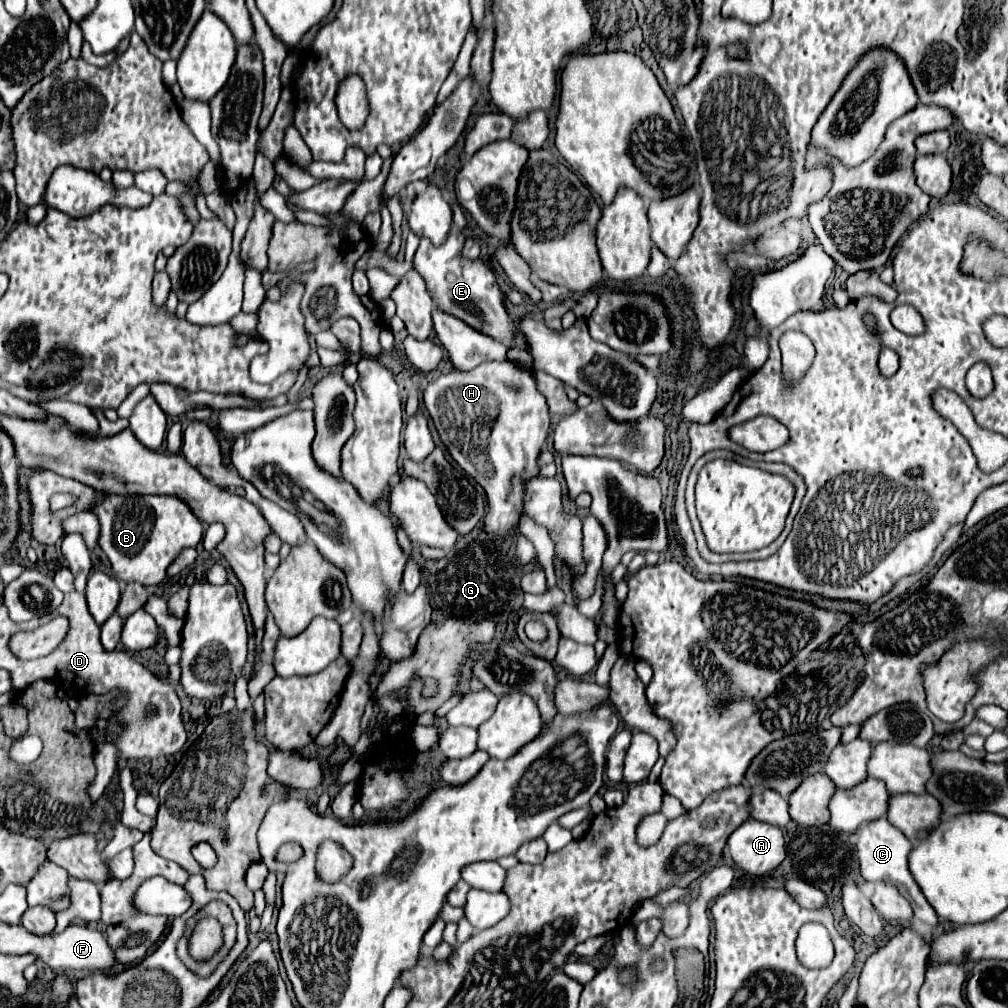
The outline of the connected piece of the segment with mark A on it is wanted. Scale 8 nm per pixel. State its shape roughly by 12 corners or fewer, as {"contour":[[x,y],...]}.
{"contour":[[748,818],[728,838],[736,866],[766,874],[786,858],[778,826]]}

